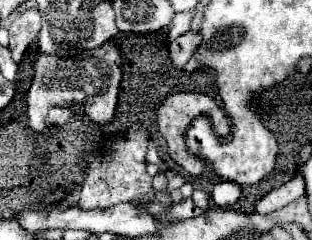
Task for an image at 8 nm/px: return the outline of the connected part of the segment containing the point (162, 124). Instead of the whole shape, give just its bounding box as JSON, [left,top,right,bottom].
[155,92,229,176]

